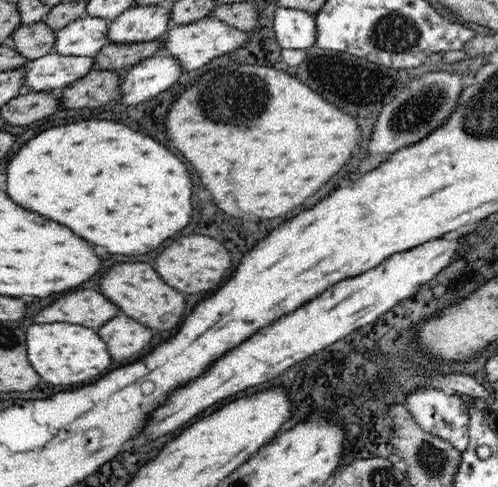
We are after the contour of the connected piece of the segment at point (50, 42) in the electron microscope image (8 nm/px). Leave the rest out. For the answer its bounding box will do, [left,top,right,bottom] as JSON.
[7,21,56,61]

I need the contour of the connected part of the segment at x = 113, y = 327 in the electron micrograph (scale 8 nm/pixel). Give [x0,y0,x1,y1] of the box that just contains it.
[98,316,152,362]

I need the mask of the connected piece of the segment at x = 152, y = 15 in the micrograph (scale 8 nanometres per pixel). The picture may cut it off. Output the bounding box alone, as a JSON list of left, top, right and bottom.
[108,6,170,44]

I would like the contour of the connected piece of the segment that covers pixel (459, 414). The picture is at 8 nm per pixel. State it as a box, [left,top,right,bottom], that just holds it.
[406,387,469,451]

